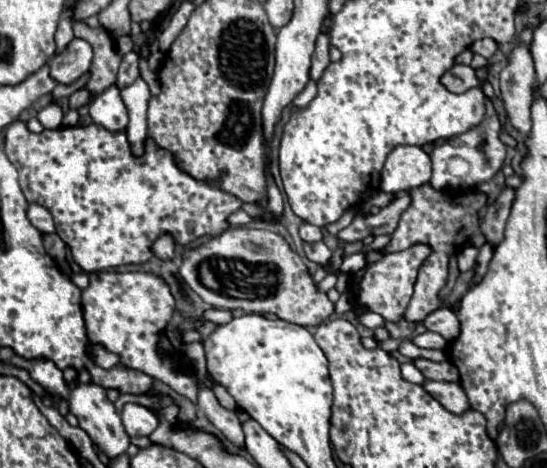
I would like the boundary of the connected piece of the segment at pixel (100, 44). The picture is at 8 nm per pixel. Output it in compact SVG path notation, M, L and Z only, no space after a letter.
M83 21L73 23L73 35L79 39L85 39L93 47L93 63L89 69L89 81L83 85L91 93L91 99L111 87L117 79L117 71L121 65L121 57L115 51L111 35L103 29L91 29Z

